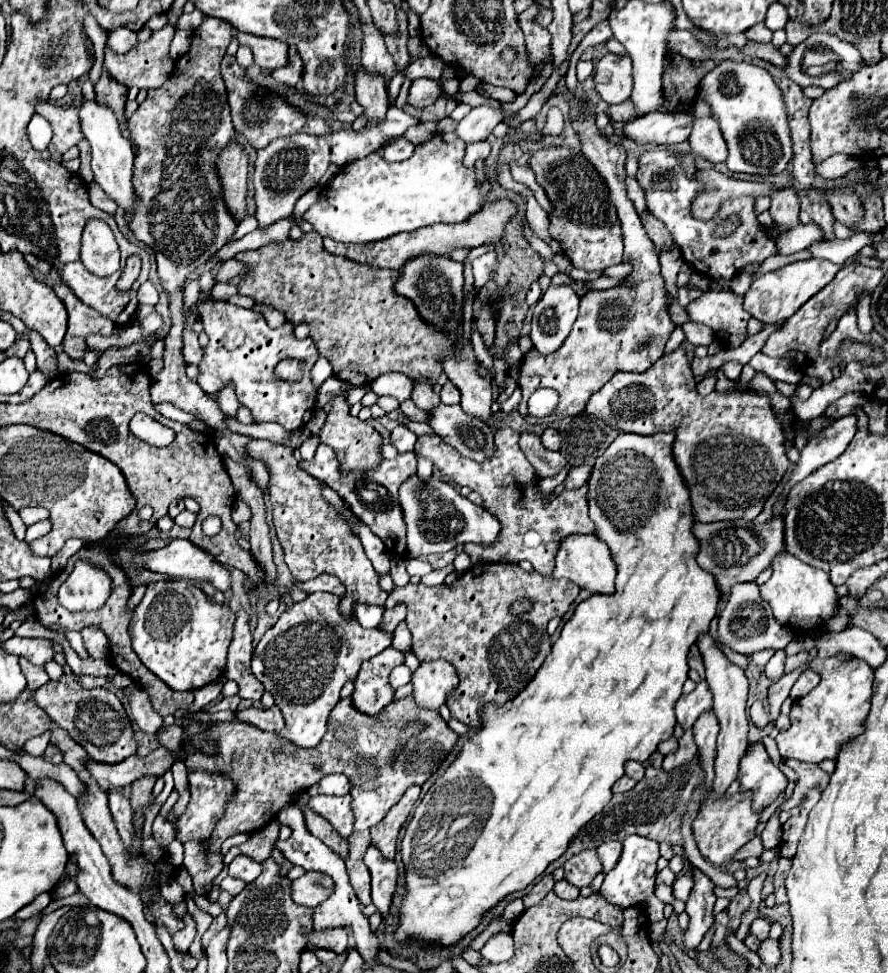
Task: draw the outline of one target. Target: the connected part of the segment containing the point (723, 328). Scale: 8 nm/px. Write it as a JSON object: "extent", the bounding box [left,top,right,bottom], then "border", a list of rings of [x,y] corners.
{"extent":[685,292,749,348],"border":[[[703,292],[685,308],[693,322],[709,326],[725,348],[737,348],[747,334],[749,312],[743,310],[743,296],[733,292]]]}

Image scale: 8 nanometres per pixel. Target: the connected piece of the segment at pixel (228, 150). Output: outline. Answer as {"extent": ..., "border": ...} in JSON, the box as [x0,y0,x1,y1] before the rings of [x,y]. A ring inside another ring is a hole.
{"extent":[217,140,249,222],"border":[[[231,140],[219,154],[217,154],[217,176],[221,180],[221,188],[225,192],[225,204],[237,222],[245,218],[247,212],[247,176],[249,176],[249,154],[245,148]]]}

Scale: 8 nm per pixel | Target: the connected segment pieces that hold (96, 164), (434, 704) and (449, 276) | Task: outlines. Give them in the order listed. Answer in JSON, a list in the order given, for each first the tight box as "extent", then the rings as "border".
[{"extent":[79,100,139,212],"border":[[[83,100],[79,118],[81,118],[81,130],[83,130],[85,138],[91,144],[91,150],[93,150],[91,168],[93,168],[93,174],[95,174],[95,182],[109,194],[111,200],[115,200],[117,206],[121,206],[125,212],[135,212],[137,204],[139,204],[137,196],[133,192],[133,182],[131,182],[135,154],[131,152],[129,140],[123,138],[115,114],[109,108],[97,104],[97,102]]]},{"extent":[413,660,459,710],"border":[[[447,660],[421,662],[421,666],[413,672],[413,698],[419,708],[439,710],[447,704],[449,692],[453,692],[459,684],[459,676],[455,668]]]},{"extent":[395,256,463,330],"border":[[[417,256],[413,260],[409,260],[409,264],[405,264],[405,268],[401,270],[401,280],[397,282],[395,290],[413,300],[415,308],[419,310],[419,314],[435,324],[437,328],[443,330],[457,330],[457,318],[461,312],[461,300],[463,300],[463,264],[455,262],[447,256]]]}]

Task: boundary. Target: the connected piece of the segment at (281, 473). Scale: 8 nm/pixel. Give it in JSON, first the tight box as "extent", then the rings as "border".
{"extent":[247,440,387,616],"border":[[[253,440],[247,450],[253,456],[261,456],[269,464],[269,500],[273,508],[273,524],[285,550],[285,564],[289,566],[291,574],[299,580],[315,578],[321,572],[335,574],[347,588],[347,594],[341,600],[341,612],[347,616],[353,616],[355,602],[383,606],[387,592],[381,592],[379,576],[367,558],[359,536],[353,532],[345,514],[323,498],[323,488],[327,488],[327,484],[303,472],[291,454],[291,448],[267,440]]]}

